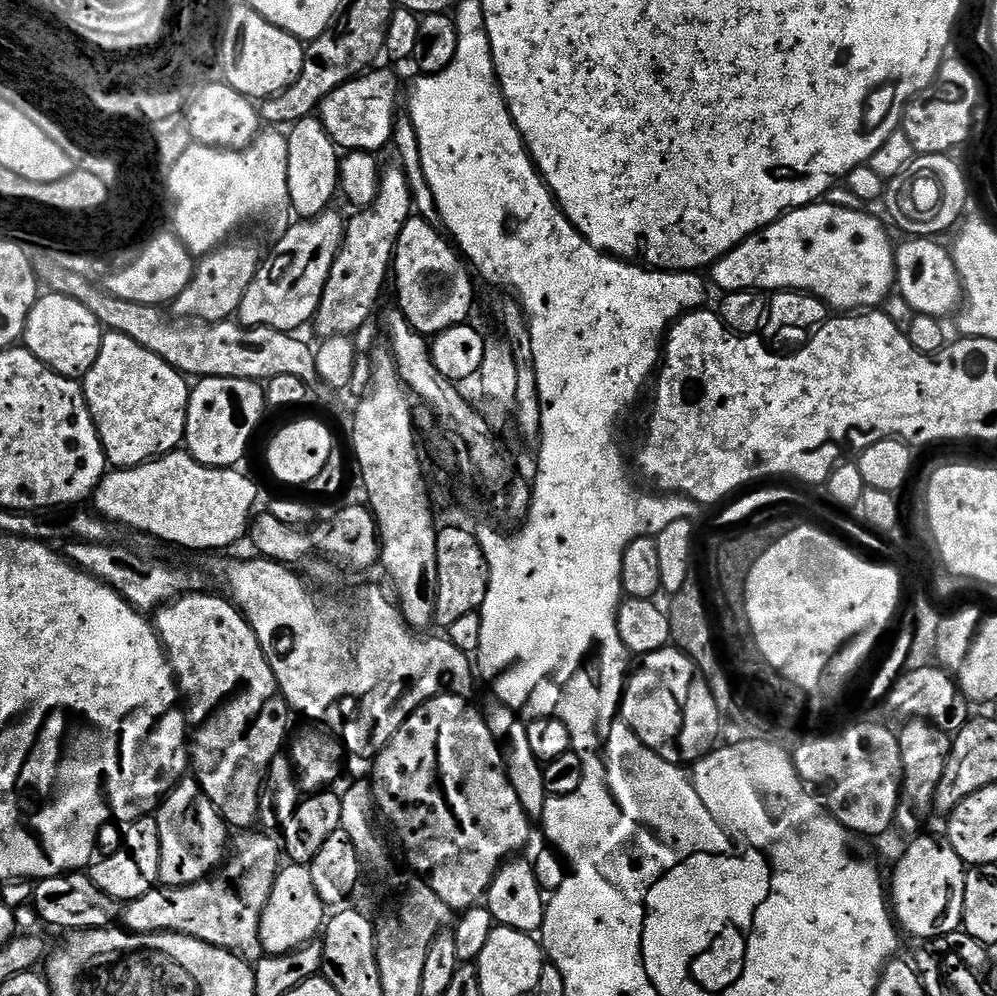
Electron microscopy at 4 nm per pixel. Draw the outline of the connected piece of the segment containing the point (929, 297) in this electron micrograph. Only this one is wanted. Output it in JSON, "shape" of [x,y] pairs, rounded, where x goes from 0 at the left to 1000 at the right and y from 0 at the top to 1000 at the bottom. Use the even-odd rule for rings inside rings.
{"shape":[[[911,239],[908,242],[907,246],[902,246],[899,249],[899,289],[901,296],[909,299],[909,303],[913,303],[913,307],[920,317],[948,319],[947,317],[953,316],[956,312],[955,317],[968,300],[967,288],[956,261],[956,254],[950,248],[947,250],[942,245],[944,242],[939,239]]]}

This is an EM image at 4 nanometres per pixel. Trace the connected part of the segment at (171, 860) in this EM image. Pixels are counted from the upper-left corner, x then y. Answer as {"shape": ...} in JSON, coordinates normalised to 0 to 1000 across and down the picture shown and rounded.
{"shape":[[[195,781],[182,782],[161,802],[154,822],[156,838],[160,840],[160,884],[165,889],[197,888],[210,883],[226,866],[231,855],[231,832]]]}

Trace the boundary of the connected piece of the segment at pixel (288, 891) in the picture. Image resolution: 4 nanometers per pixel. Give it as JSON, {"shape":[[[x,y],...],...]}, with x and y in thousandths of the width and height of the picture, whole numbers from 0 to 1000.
{"shape":[[[286,866],[277,880],[275,890],[271,894],[271,902],[263,914],[261,923],[261,950],[268,959],[282,960],[294,956],[307,948],[314,947],[322,939],[327,927],[327,910],[323,902],[319,902],[319,894],[315,894],[315,882],[312,870],[308,867]]]}

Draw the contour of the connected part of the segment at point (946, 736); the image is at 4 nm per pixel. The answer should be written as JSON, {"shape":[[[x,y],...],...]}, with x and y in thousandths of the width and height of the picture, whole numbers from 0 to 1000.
{"shape":[[[921,722],[912,723],[906,729],[907,729],[907,731],[905,733],[902,732],[902,735],[901,735],[902,753],[903,753],[903,756],[905,757],[905,765],[906,765],[906,777],[905,777],[905,782],[904,782],[902,805],[901,805],[901,809],[899,810],[898,830],[900,832],[904,831],[904,833],[907,835],[915,835],[915,836],[911,836],[911,837],[919,837],[919,836],[922,836],[924,834],[924,832],[926,832],[923,830],[925,830],[926,827],[930,825],[931,818],[933,818],[933,817],[936,818],[936,815],[937,815],[936,799],[940,795],[941,785],[945,781],[945,774],[948,773],[948,767],[951,764],[952,755],[955,752],[955,742],[954,742],[954,738],[952,736],[945,734],[942,730],[940,730],[938,727],[933,726],[931,723],[921,723]]]}

